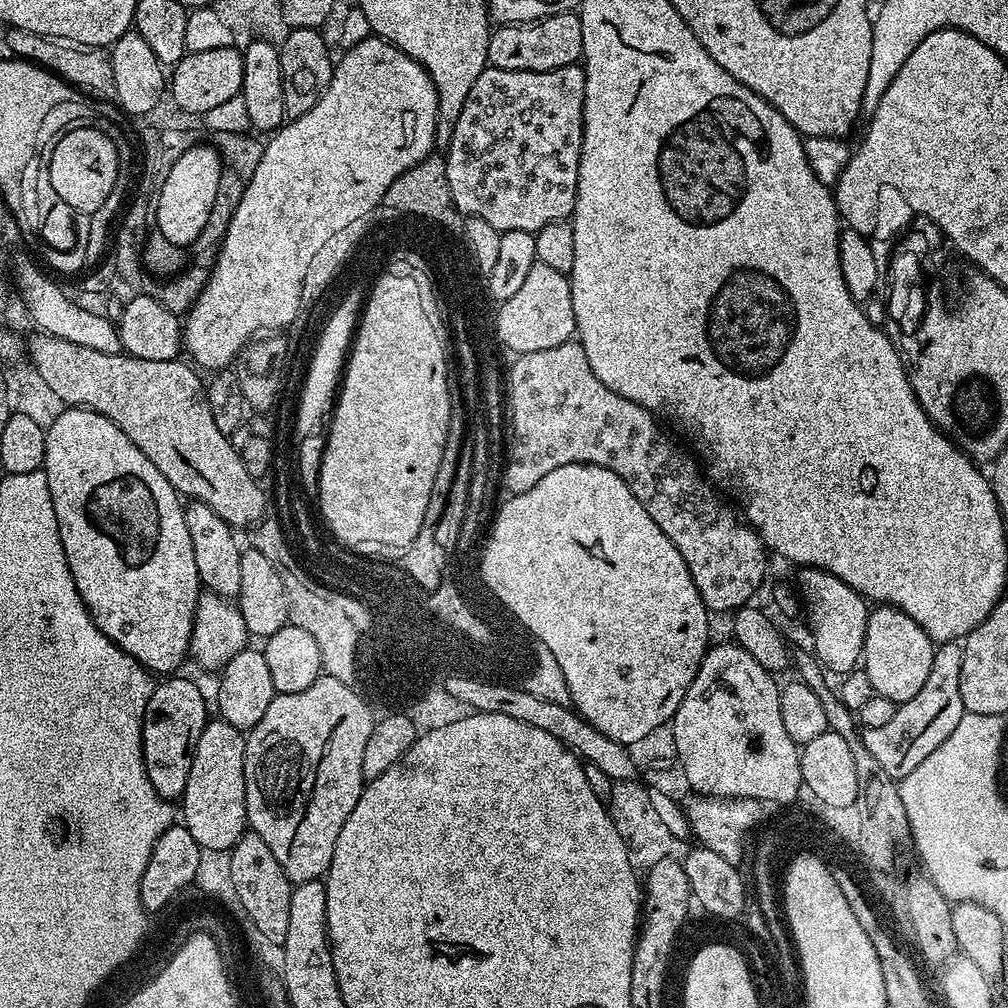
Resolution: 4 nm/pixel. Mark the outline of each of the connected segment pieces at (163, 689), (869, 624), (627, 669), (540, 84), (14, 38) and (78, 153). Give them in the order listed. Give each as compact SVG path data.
M169 675L153 687L142 722L142 750L150 786L154 786L160 797L169 802L183 797L186 778L190 778L192 755L210 719L210 704L204 701L203 690L194 681L180 675Z
M876 606L869 611L866 622L862 667L875 695L890 698L898 706L905 704L930 678L936 648L934 641L901 608Z
M567 464L558 466L558 470L550 470L546 478L534 482L530 490L517 492L507 497L509 500L496 512L496 521L492 524L492 533L488 536L488 545L483 545L486 554L484 559L486 575L492 580L492 588L500 592L503 600L508 600L509 606L516 608L520 616L528 624L532 624L538 638L542 638L545 646L550 648L550 654L558 658L558 666L562 666L562 674L566 678L566 686L572 695L571 707L584 717L590 726L594 726L606 738L614 738L614 742L631 746L639 740L647 740L651 732L663 728L671 721L678 710L690 682L698 674L698 666L702 662L705 652L710 647L708 640L708 619L710 613L698 594L698 586L694 586L694 578L690 578L690 570L682 558L682 554L658 530L654 518L646 514L642 502L630 494L630 486L622 482L614 470L606 470L602 466L593 464Z
M579 63L570 66L562 66L558 70L546 70L545 72L531 72L530 70L502 70L491 66L485 67L482 74L478 74L478 82L470 89L470 95L466 98L466 106L462 106L462 114L458 114L458 122L454 126L454 134L450 138L450 146L444 156L446 162L446 178L450 182L450 194L452 195L452 207L457 213L464 216L473 216L473 221L488 222L497 232L509 232L510 230L522 230L523 232L537 233L542 231L548 224L558 224L567 221L574 210L576 201L576 191L578 190L578 166L580 165L580 155L582 154L582 138L584 137L584 99L586 98L586 78L583 67Z
M9 27L7 34L13 57L39 64L47 72L52 72L53 75L66 81L73 88L85 94L91 93L97 101L112 102L116 100L114 66L108 48L85 48L79 44L53 40L50 36L39 36L30 30L21 28Z
M72 132L65 144L60 144L52 164L50 186L77 214L96 214L108 200L108 195L118 188L116 180L116 156L112 156L112 144L96 132Z

